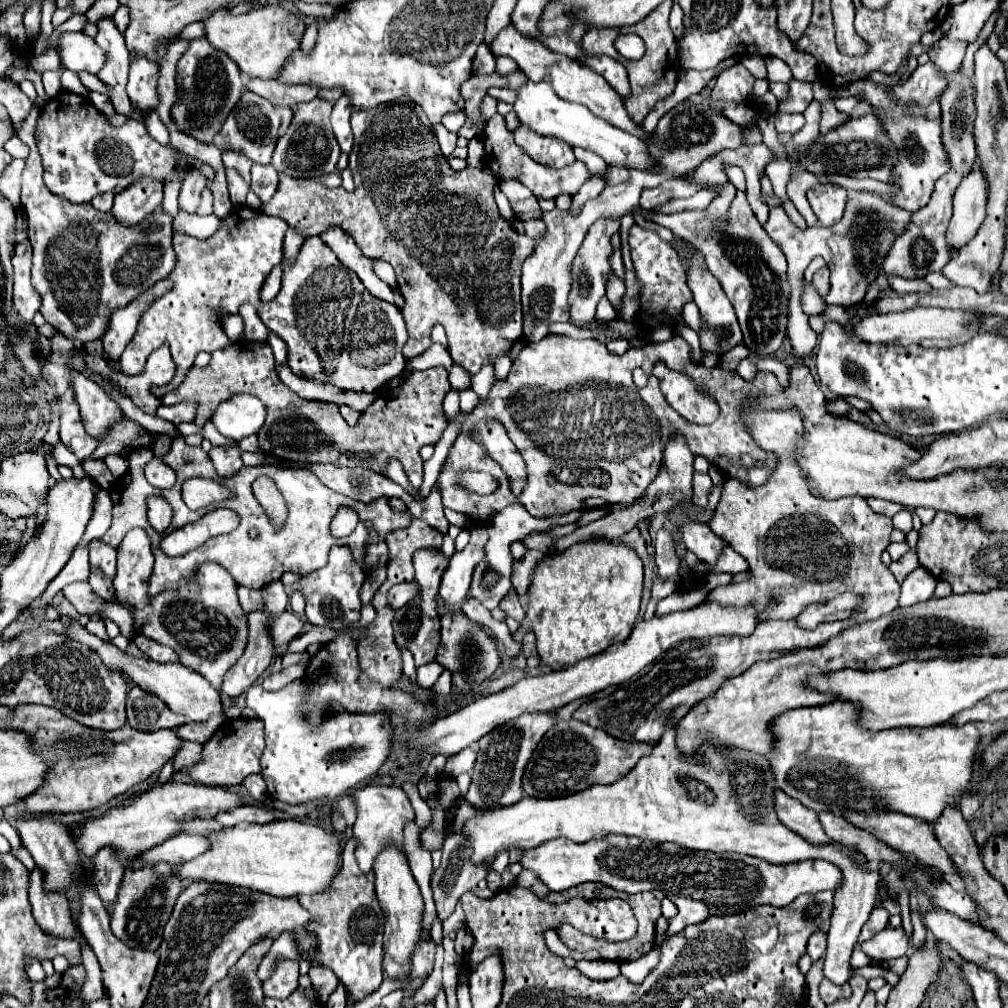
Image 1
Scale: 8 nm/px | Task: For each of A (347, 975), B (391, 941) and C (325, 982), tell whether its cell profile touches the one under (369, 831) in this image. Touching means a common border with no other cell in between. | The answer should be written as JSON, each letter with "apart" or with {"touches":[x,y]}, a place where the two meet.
{"A":{"touches":[356,860]},"B":{"touches":[380,850]},"C":"apart"}

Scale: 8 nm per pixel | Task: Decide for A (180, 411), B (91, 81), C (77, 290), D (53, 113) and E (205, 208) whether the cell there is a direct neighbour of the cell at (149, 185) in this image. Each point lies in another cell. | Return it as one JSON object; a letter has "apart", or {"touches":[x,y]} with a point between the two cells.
{"A":"apart","B":"apart","C":{"touches":[134,224]},"D":{"touches":[138,176]},"E":"apart"}

